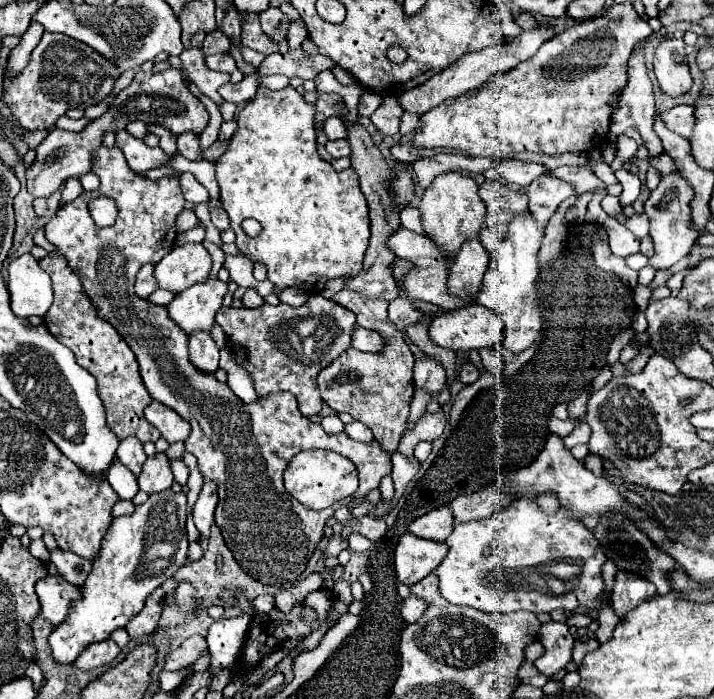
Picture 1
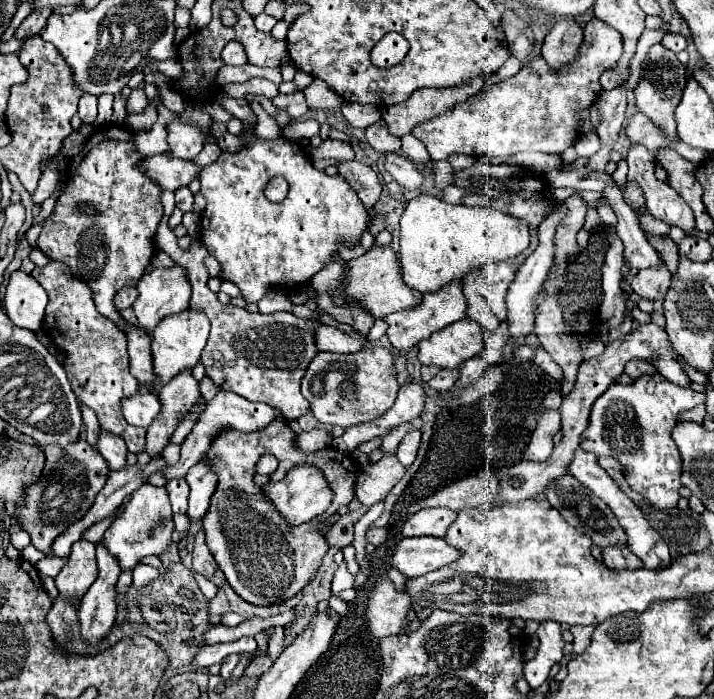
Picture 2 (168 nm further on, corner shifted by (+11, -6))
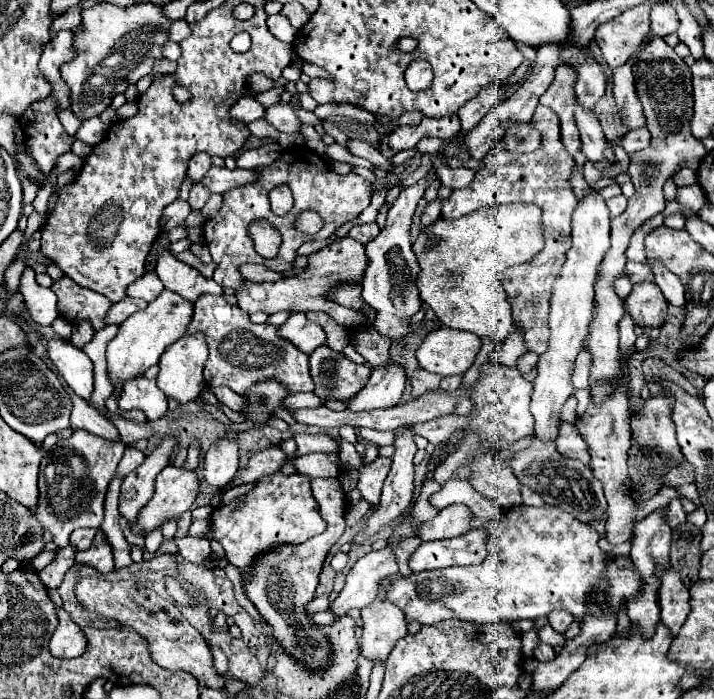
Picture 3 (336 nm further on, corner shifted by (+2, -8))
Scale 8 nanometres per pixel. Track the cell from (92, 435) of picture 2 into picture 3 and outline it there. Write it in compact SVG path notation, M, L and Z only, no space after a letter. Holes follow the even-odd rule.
M49 339L47 341L47 357L53 361L55 369L65 377L69 387L89 401L93 393L93 363L91 359L71 345L69 341Z

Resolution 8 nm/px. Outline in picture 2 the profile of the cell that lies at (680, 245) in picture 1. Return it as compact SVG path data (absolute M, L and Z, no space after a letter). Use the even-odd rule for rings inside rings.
M660 259L658 267L648 267L648 269L640 269L636 273L636 277L632 279L632 289L634 293L638 293L644 299L664 299L668 287L670 287L670 279L672 275L668 273L666 263Z

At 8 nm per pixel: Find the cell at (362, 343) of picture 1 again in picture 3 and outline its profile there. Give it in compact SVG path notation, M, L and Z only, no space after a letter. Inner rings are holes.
M293 313L285 323L277 327L277 335L291 341L307 355L325 343L325 333L321 333L321 327L309 321L305 313Z

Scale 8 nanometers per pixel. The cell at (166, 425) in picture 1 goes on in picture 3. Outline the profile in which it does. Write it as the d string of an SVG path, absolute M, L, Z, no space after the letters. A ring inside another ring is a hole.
M135 377L123 385L121 409L141 409L147 415L147 421L155 421L167 413L167 399L153 379Z

